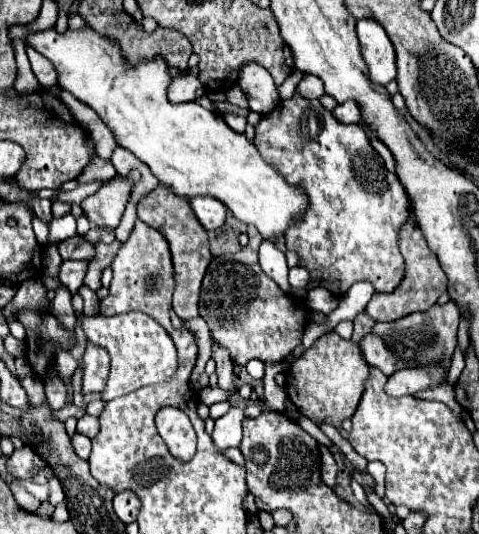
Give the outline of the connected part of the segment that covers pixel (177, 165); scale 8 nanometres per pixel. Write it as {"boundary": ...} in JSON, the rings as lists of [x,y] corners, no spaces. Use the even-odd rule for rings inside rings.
{"boundary":[[[49,29],[27,35],[27,43],[55,65],[59,87],[95,109],[113,131],[117,145],[141,159],[175,195],[185,199],[197,195],[219,199],[241,223],[257,227],[267,241],[281,237],[307,211],[307,193],[303,193],[303,187],[287,183],[243,133],[235,133],[225,125],[223,117],[199,103],[171,105],[167,101],[171,77],[163,59],[127,69],[119,47],[93,29],[67,31],[63,35]]]}

